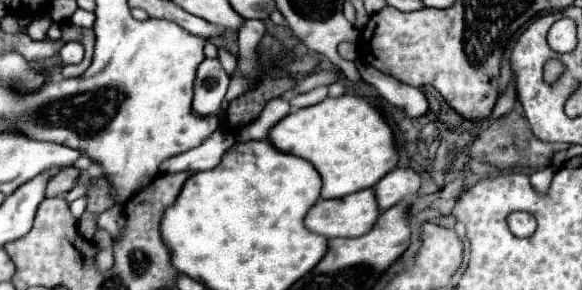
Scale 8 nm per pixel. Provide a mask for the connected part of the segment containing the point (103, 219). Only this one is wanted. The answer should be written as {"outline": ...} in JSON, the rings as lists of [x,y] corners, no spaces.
{"outline":[[[115,204],[113,208],[101,212],[95,218],[95,224],[97,224],[97,228],[105,228],[113,238],[119,236],[121,226],[123,226],[123,208],[119,204]]]}

